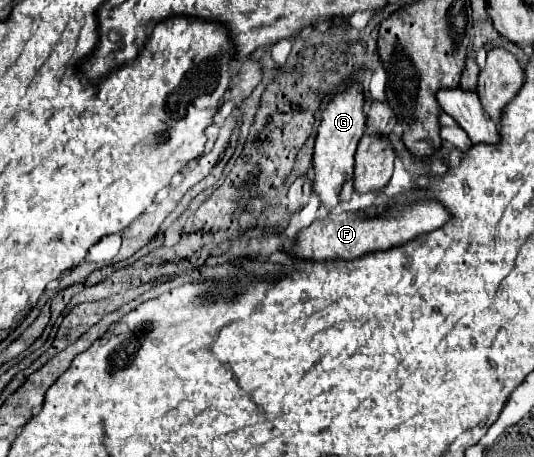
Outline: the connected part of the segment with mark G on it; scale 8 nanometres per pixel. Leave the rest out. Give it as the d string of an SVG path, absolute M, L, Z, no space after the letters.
M359 85L349 87L343 93L337 93L329 107L323 111L323 121L319 127L319 133L315 137L315 149L313 149L313 191L319 195L321 205L329 209L329 205L339 205L339 193L337 187L341 187L345 181L353 179L353 155L357 149L359 139L365 133L365 99L363 89Z

